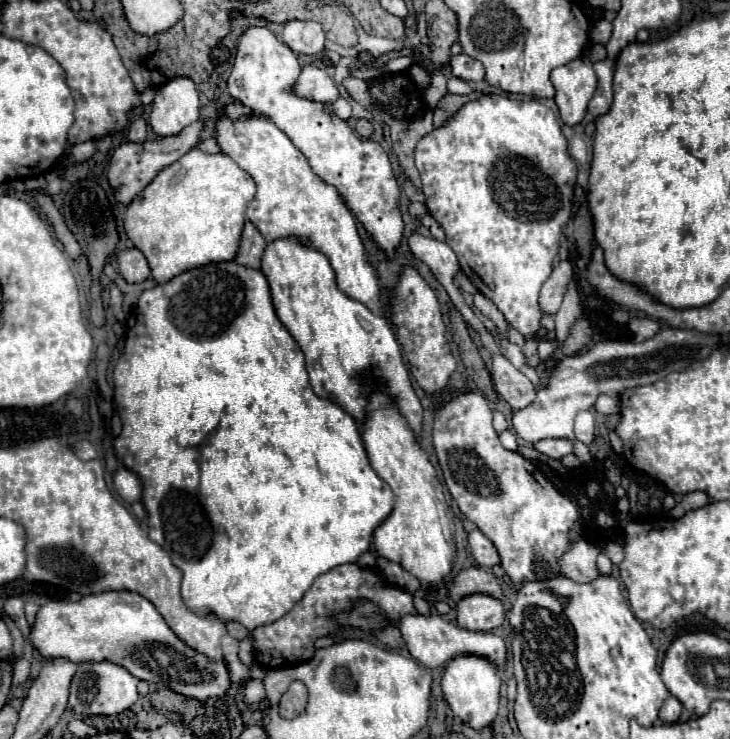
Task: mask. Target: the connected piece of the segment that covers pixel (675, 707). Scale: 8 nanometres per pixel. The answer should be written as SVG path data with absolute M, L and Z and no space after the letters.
M669 697L669 699L663 703L663 707L659 709L659 719L661 719L663 723L675 723L675 721L679 719L681 711L683 711L683 705L681 705L675 697Z

